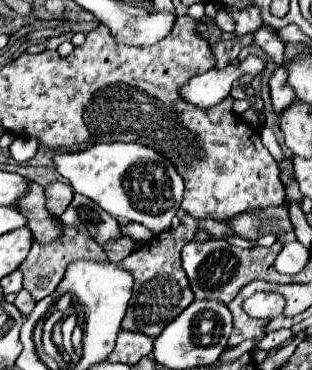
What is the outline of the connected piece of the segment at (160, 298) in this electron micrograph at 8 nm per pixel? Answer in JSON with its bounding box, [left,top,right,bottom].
[118,215,232,339]

